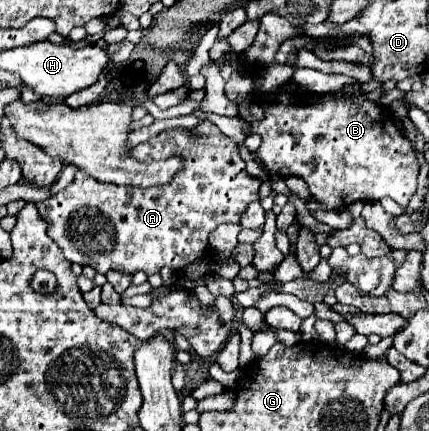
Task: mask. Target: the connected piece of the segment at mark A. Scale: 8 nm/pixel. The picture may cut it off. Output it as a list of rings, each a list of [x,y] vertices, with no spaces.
[[[202,119],[194,129],[176,127],[163,131],[131,149],[130,155],[139,161],[164,160],[180,155],[186,163],[184,171],[176,175],[176,181],[168,185],[156,185],[150,189],[100,183],[84,171],[78,171],[72,185],[68,185],[50,199],[36,203],[40,217],[48,223],[50,237],[58,243],[68,261],[92,265],[98,273],[144,271],[146,275],[152,275],[158,273],[162,267],[182,271],[192,261],[202,259],[202,255],[208,255],[208,235],[212,229],[216,229],[220,223],[240,223],[240,217],[246,211],[246,207],[252,201],[260,199],[258,189],[262,179],[252,177],[246,171],[246,163],[240,157],[238,145],[208,119]]]

